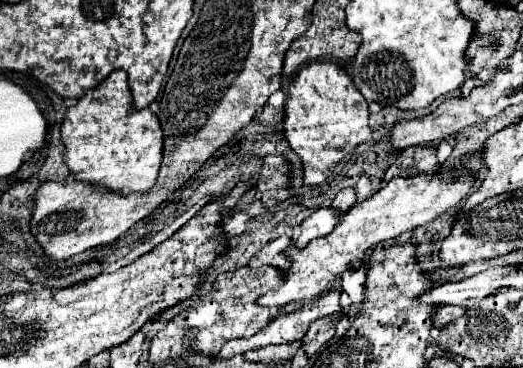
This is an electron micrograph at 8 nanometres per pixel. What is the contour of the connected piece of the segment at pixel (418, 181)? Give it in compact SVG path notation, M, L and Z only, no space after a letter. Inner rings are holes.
M457 171L445 177L441 175L415 175L407 179L393 177L373 197L353 205L347 213L343 213L343 219L335 225L335 229L329 235L311 241L303 249L289 245L285 249L285 255L291 261L291 269L283 271L283 283L271 293L265 293L259 299L259 305L285 307L289 303L299 303L299 301L303 303L321 295L325 289L329 289L329 285L337 275L353 267L355 259L363 257L365 263L377 243L407 233L419 225L425 225L435 217L439 217L441 213L445 213L447 209L453 209L469 193L471 185L473 179L465 171Z

